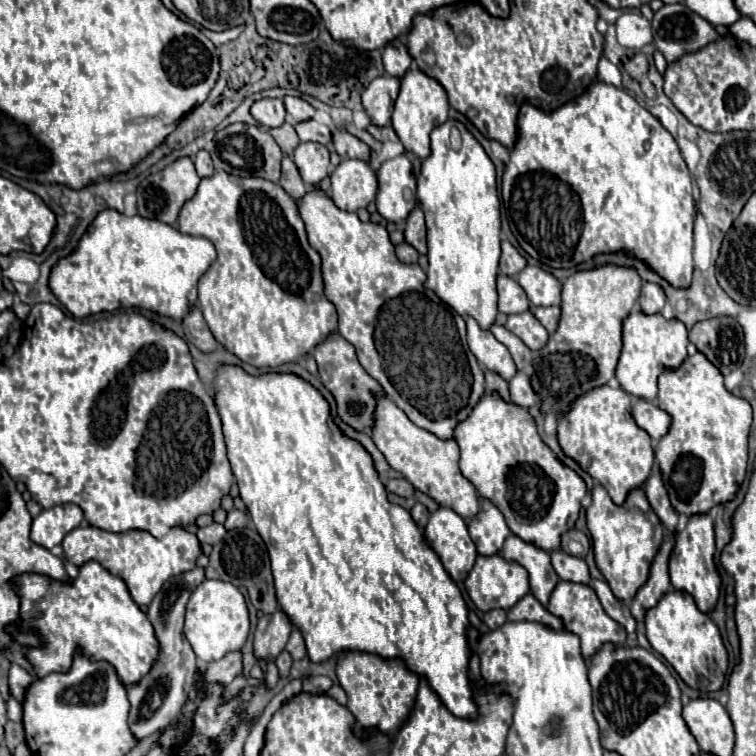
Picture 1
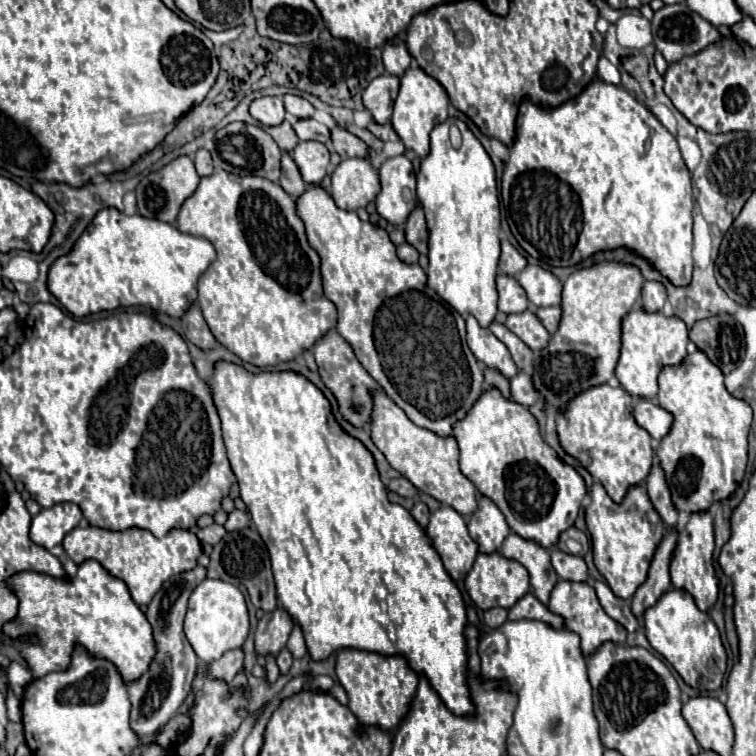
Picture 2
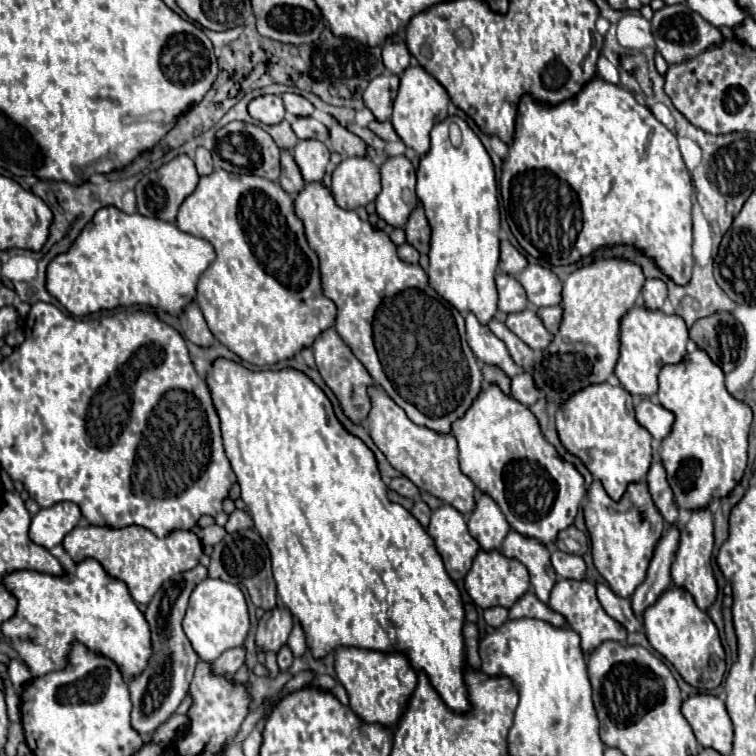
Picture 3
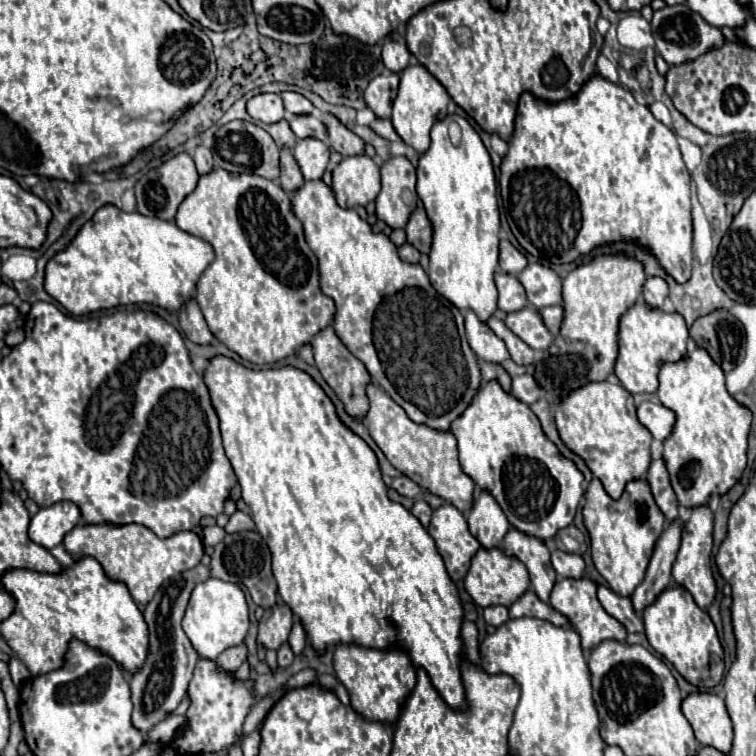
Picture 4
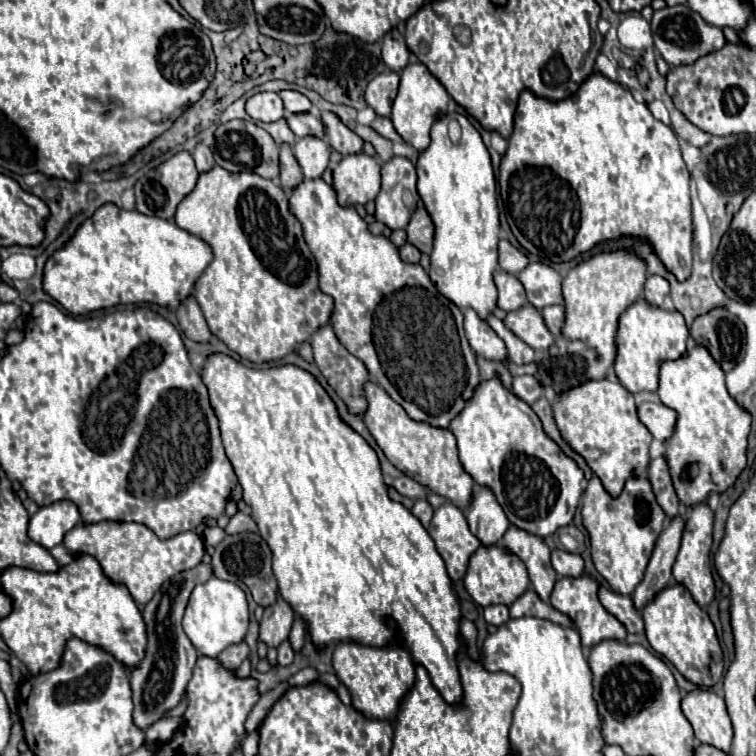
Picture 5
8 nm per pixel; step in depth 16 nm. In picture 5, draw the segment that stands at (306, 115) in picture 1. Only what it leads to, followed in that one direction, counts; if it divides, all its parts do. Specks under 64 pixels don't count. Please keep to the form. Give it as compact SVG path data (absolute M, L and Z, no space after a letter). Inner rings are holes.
M282 90L282 92L280 92L280 98L282 98L282 102L284 102L286 112L310 112L310 110L312 110L310 100L308 100L302 92Z

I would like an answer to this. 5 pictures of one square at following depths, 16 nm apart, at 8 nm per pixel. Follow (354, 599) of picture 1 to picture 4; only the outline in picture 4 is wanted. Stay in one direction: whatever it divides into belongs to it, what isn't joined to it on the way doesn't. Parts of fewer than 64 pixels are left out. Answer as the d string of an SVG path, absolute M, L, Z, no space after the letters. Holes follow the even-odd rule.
M214 356L208 360L208 366L204 370L204 384L210 390L210 400L220 420L220 432L222 432L226 456L232 462L232 468L242 486L242 500L250 506L256 528L272 552L272 570L278 582L278 594L292 608L294 616L302 620L304 630L308 632L308 640L314 646L314 650L322 654L332 644L360 644L368 648L390 648L390 646L404 648L408 650L412 664L416 668L422 666L428 672L432 686L440 692L446 704L452 708L464 708L466 700L464 700L464 686L462 686L462 676L460 676L460 654L462 654L460 624L462 624L464 614L462 614L460 598L444 568L442 556L436 552L434 540L428 536L424 526L418 522L418 518L410 514L410 510L406 510L402 504L392 502L388 498L388 488L382 480L374 450L358 434L354 434L348 426L342 424L328 394L322 390L320 384L316 384L316 380L308 372L300 368L282 366L282 368L270 368L270 370L250 370L234 362L232 358Z

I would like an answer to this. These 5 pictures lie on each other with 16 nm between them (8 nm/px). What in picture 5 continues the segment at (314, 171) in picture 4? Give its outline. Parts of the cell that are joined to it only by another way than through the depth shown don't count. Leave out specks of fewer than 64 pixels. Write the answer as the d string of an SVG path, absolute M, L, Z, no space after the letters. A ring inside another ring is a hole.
M304 136L296 140L294 156L302 168L304 178L310 180L322 176L322 172L326 170L330 158L330 144L316 136Z

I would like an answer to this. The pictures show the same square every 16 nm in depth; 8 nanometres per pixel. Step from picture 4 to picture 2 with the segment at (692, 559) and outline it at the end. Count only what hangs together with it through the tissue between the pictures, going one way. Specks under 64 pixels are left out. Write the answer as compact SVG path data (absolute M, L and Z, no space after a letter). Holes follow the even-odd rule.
M696 512L696 516L690 516L690 520L686 524L686 532L680 532L678 548L674 552L674 560L670 566L670 576L672 576L672 584L676 588L684 588L686 592L690 592L692 598L696 600L696 606L704 612L718 598L718 578L714 574L712 554L714 554L712 516L710 516L710 512Z

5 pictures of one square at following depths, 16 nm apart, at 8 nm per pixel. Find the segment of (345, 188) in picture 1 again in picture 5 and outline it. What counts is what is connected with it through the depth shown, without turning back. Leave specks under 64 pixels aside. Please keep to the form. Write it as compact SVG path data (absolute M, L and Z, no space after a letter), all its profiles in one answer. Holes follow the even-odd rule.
M364 152L348 154L334 168L334 188L344 206L366 204L380 192L380 164Z

